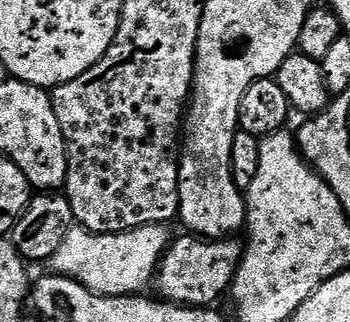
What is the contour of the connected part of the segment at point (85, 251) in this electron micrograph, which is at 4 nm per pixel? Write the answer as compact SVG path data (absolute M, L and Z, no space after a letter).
M76 224L67 233L65 240L61 240L61 248L57 248L57 252L49 260L49 266L54 273L64 274L67 278L80 282L86 290L92 290L94 294L99 294L102 298L139 296L146 291L143 290L146 286L152 285L163 253L167 251L169 245L167 230L166 225L160 224L158 226L142 226L120 234L94 234Z

